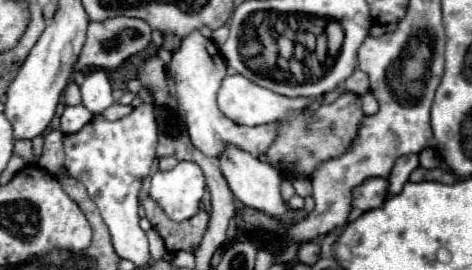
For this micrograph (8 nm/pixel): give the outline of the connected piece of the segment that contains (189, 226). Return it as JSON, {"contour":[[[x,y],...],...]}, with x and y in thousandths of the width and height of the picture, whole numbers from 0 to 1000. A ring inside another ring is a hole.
{"contour":[[[314,730],[301,744],[301,759],[305,759],[314,819],[347,885],[356,930],[415,930],[419,922],[424,885],[441,841],[436,781],[419,781],[411,804],[377,826],[356,811],[356,796],[335,767],[326,737]]]}

